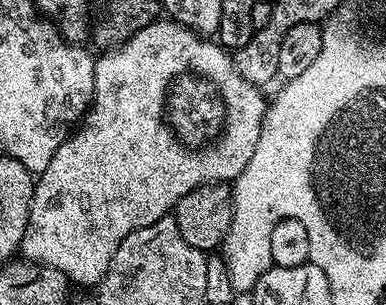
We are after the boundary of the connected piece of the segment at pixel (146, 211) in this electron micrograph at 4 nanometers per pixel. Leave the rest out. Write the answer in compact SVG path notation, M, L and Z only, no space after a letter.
M158 19L152 25L143 27L134 37L116 46L112 51L98 56L95 61L93 103L83 124L63 142L59 151L55 151L51 163L47 163L45 170L36 178L33 186L33 202L27 219L27 231L23 231L21 240L20 256L26 261L34 261L36 265L46 265L55 267L55 271L63 271L74 286L100 285L101 280L105 278L107 267L111 267L115 251L119 251L119 243L127 239L129 232L139 227L151 227L151 223L166 216L177 206L183 195L195 191L200 185L232 183L237 180L243 167L251 163L251 155L255 155L255 143L259 143L259 131L267 108L267 97L261 93L264 92L258 86L253 85L243 75L239 75L232 56L216 40L194 33L187 26L179 25L172 19Z

